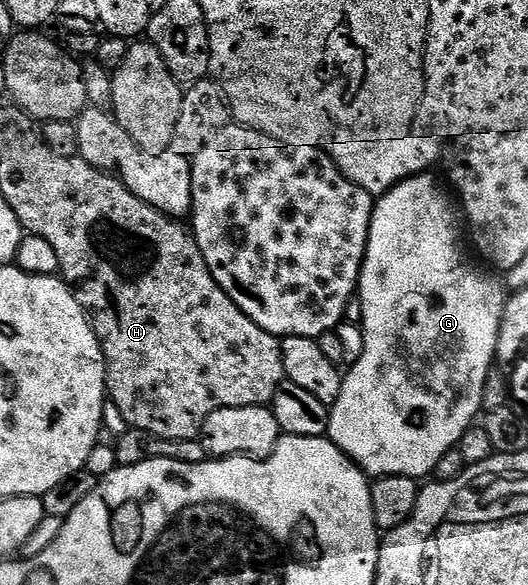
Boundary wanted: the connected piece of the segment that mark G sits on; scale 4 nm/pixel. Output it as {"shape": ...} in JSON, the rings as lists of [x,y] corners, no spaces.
{"shape":[[[430,175],[409,176],[406,180],[394,185],[389,192],[383,192],[381,196],[377,197],[370,223],[366,257],[362,263],[362,276],[358,280],[356,289],[357,299],[359,301],[362,299],[362,321],[360,321],[363,336],[362,352],[359,354],[358,360],[349,365],[350,373],[347,371],[343,375],[340,398],[336,398],[336,402],[330,408],[328,439],[370,478],[379,476],[426,478],[422,476],[428,475],[429,472],[433,473],[442,457],[449,451],[457,449],[462,435],[477,421],[474,419],[477,418],[478,411],[480,411],[479,416],[483,411],[485,382],[490,368],[495,367],[498,354],[498,331],[506,309],[507,289],[504,284],[504,289],[502,289],[502,284],[496,277],[481,272],[476,265],[466,261],[466,256],[462,253],[463,225],[460,223],[459,209],[456,207],[455,201],[454,204],[450,201],[449,194],[438,185],[437,178]]]}

